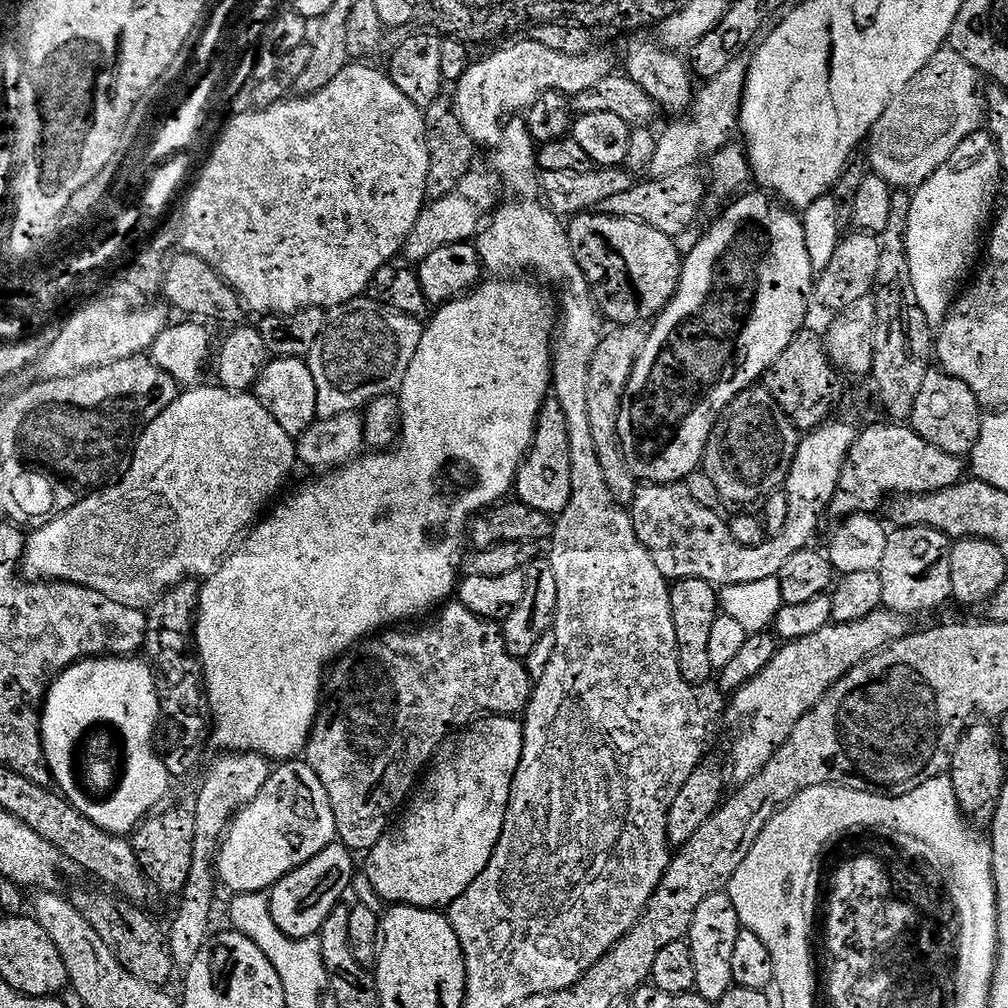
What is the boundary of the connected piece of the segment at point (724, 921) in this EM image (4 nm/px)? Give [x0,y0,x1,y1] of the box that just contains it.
[688,892,742,1004]

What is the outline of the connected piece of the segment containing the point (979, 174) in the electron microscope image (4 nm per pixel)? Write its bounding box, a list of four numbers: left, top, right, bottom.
[905,131,1000,326]

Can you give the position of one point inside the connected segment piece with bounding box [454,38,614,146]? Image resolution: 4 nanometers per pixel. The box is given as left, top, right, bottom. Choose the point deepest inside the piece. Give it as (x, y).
(509, 81)

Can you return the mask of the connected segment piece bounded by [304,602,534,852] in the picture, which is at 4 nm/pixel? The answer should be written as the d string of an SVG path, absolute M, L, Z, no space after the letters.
M448 602L428 622L425 628L409 632L385 631L380 640L384 654L376 649L375 639L361 641L337 660L325 679L327 704L316 716L304 760L326 787L339 843L352 852L369 851L380 841L451 730L465 727L485 714L516 716L527 709L532 699L534 676L508 653L497 621L483 620L459 602Z

